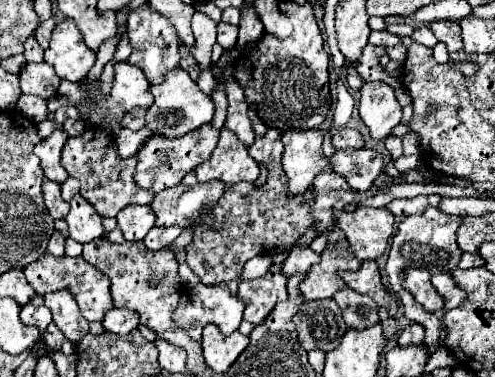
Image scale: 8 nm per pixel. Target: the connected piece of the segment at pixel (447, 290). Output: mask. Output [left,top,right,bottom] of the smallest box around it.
[432,273,466,309]

